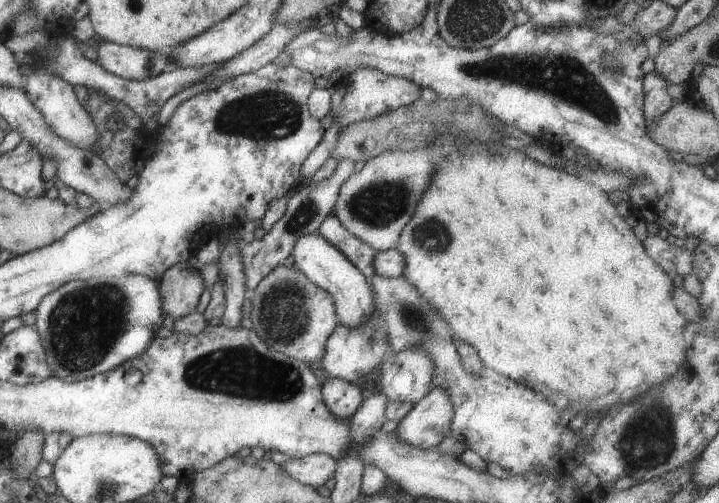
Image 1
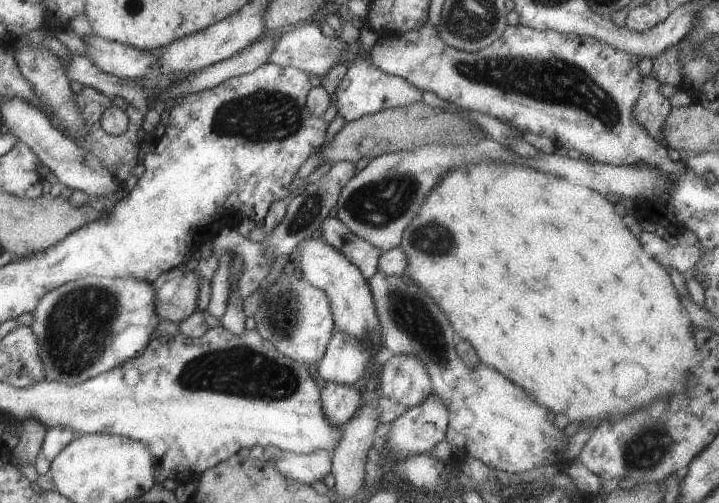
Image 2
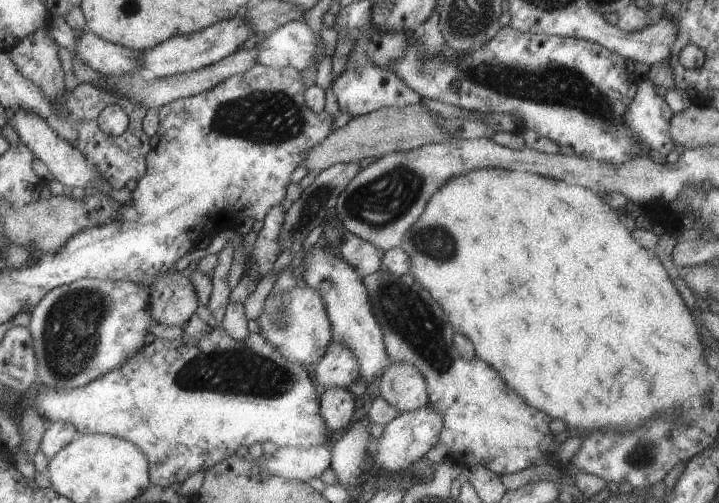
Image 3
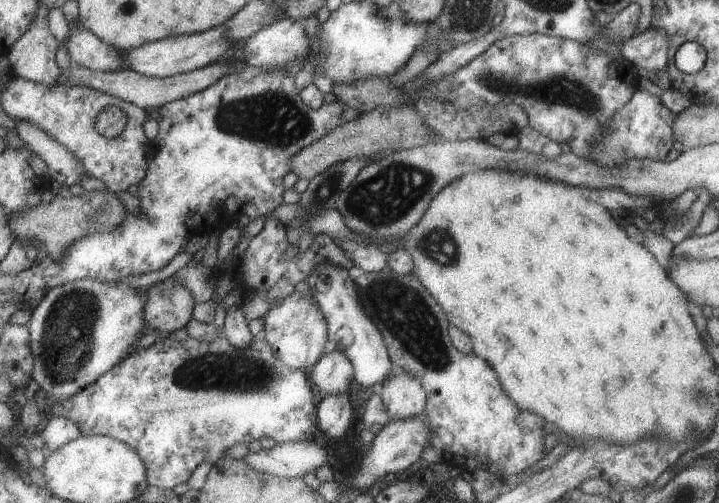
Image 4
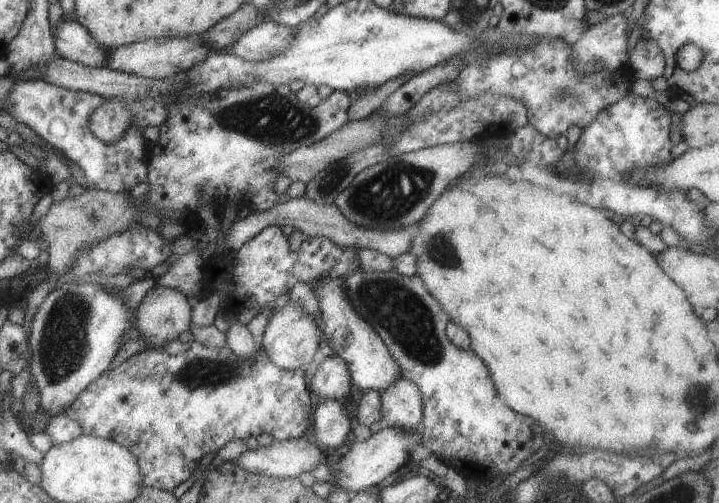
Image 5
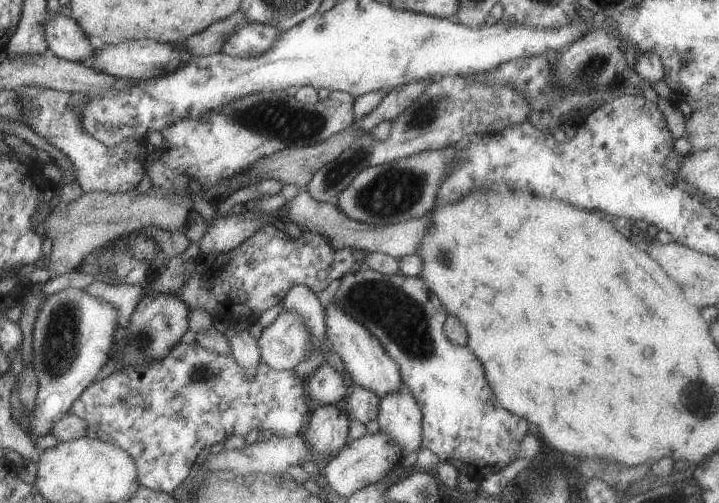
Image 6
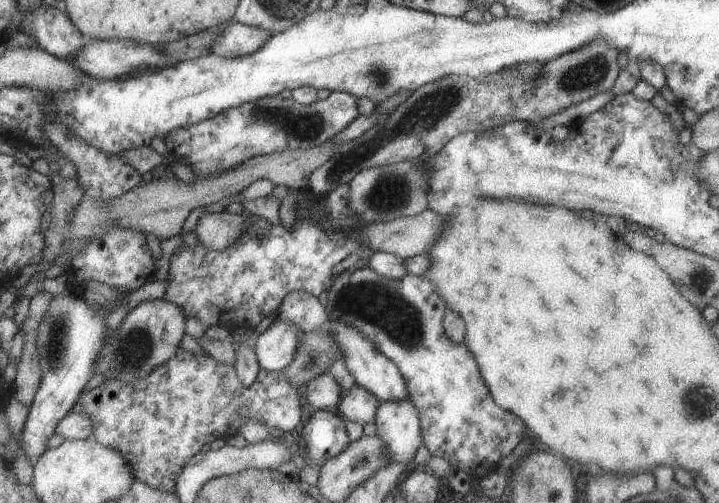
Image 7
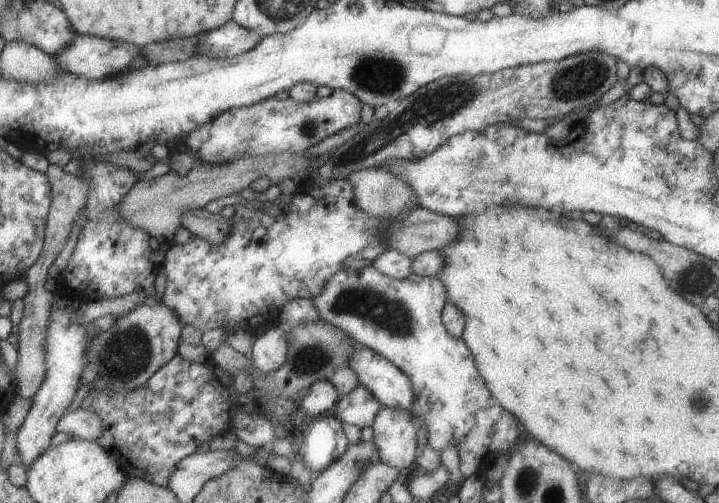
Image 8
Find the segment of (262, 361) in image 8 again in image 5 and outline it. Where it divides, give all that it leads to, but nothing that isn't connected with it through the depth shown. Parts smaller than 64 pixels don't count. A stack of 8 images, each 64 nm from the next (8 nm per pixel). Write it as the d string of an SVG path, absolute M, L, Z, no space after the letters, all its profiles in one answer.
M290 300L285 306L268 316L268 324L265 333L259 339L259 343L266 350L272 364L284 370L306 369L312 362L320 358L320 336L324 332L322 327L316 324L316 318L310 316L298 302Z

